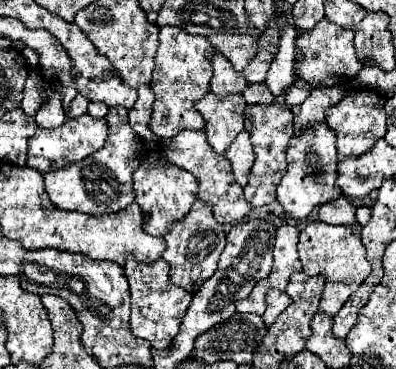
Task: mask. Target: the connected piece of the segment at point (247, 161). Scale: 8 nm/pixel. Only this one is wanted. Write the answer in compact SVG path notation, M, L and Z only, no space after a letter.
M241 131L237 135L237 139L229 145L225 157L231 161L231 167L233 167L233 173L235 173L235 179L241 187L247 185L249 181L249 173L251 173L251 165L253 165L253 143L249 141L249 133L247 131Z

